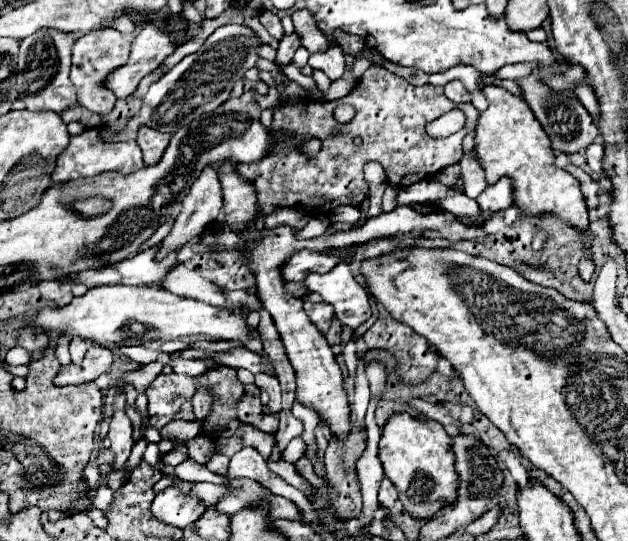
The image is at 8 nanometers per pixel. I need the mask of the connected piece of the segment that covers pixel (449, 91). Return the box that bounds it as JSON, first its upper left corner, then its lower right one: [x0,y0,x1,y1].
[444,80,470,102]

